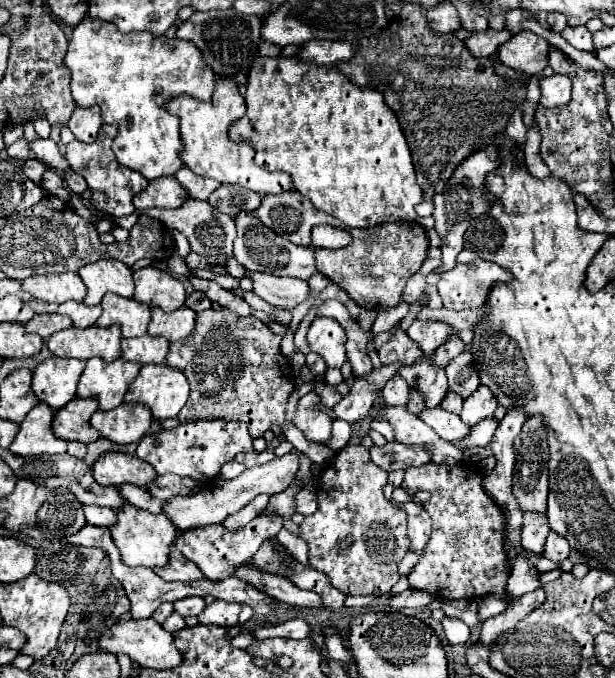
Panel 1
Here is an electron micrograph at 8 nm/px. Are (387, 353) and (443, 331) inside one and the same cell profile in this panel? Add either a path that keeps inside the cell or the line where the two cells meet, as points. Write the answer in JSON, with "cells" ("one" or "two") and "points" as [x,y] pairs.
{"cells":"two","points":[[406,331],[406,333],[409,335],[409,338],[411,338],[413,342],[416,342],[419,345],[419,348],[421,348],[421,350],[424,353]]}

